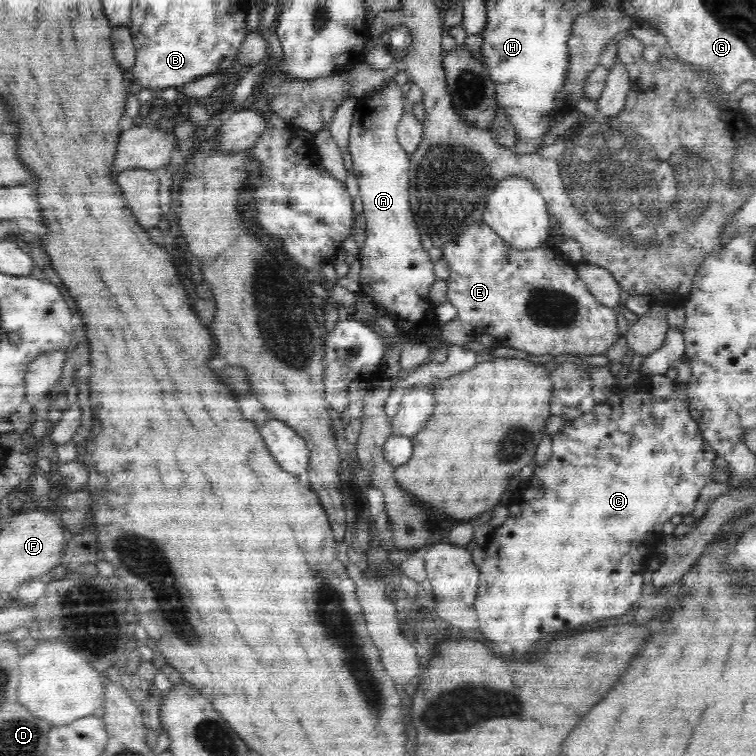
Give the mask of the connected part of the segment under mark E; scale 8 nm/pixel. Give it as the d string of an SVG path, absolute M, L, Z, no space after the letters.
M474 222L459 231L452 242L446 242L443 258L448 261L450 275L447 301L457 308L457 317L476 328L479 335L490 334L497 343L534 356L542 354L571 354L600 356L618 342L618 325L615 309L600 304L588 290L576 270L568 266L558 247L544 244L534 250L516 250L508 246L484 222Z

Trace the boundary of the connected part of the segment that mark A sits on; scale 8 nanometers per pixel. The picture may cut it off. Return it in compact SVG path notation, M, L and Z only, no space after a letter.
M392 79L372 94L357 98L357 105L353 112L348 152L352 159L353 174L358 179L359 195L362 199L364 218L366 218L366 239L360 253L360 295L370 298L370 302L374 305L386 309L388 315L396 321L400 333L409 334L413 342L424 343L425 334L434 329L440 331L442 325L435 319L436 306L429 297L429 290L437 279L435 264L430 261L428 251L420 243L420 234L410 210L411 155L401 147L400 141L396 138L400 120L405 113L402 103L400 86Z

